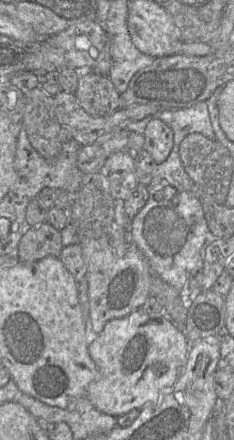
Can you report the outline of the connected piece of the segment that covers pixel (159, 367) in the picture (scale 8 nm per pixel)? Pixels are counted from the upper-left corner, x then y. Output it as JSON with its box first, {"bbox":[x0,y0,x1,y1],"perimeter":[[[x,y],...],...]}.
{"bbox":[86,309,189,417],"perimeter":[[[139,309],[125,317],[109,320],[88,350],[96,364],[97,377],[88,386],[86,396],[100,412],[119,417],[133,409],[156,404],[162,393],[173,386],[185,370],[189,341],[168,317],[153,318]]]}

